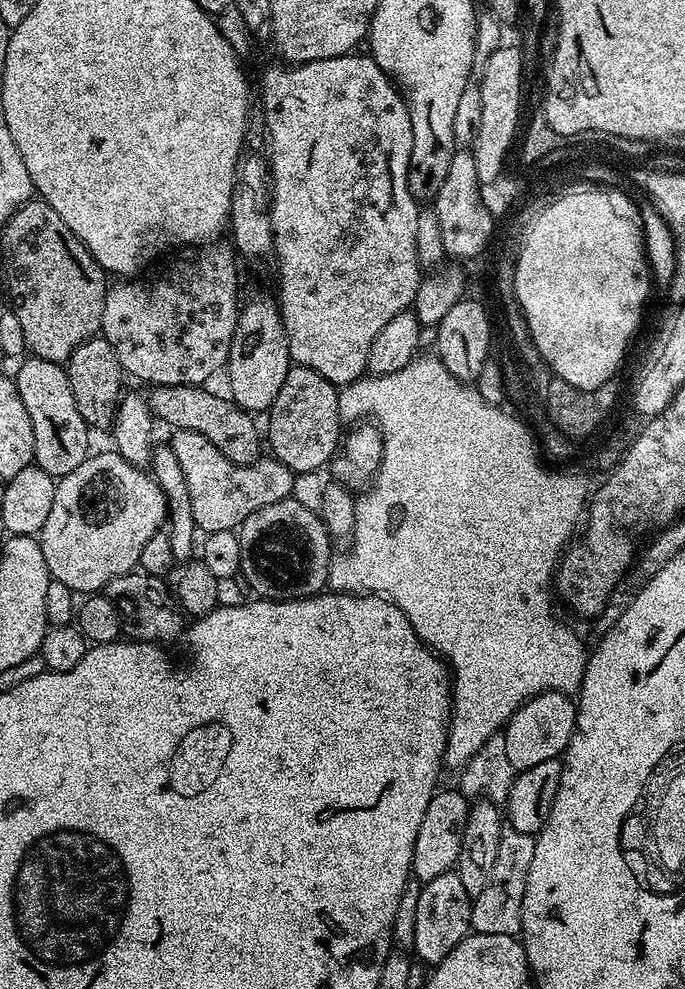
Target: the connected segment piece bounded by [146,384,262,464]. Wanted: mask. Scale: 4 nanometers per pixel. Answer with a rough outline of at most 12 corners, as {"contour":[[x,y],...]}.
{"contour":[[157,384],[148,409],[230,462],[262,456],[253,413],[207,387]]}

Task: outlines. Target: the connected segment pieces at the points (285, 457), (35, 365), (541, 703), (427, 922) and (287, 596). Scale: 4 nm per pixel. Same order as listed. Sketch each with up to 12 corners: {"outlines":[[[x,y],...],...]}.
{"outlines":[[[291,365],[268,417],[271,455],[294,474],[339,449],[337,387]],[[65,365],[14,372],[34,463],[61,478],[89,457],[90,429]],[[543,692],[502,729],[523,770],[563,757],[576,729],[571,695]],[[455,870],[423,881],[411,951],[440,964],[469,935],[473,901]],[[294,499],[238,527],[240,576],[265,600],[328,588],[333,541]]]}

